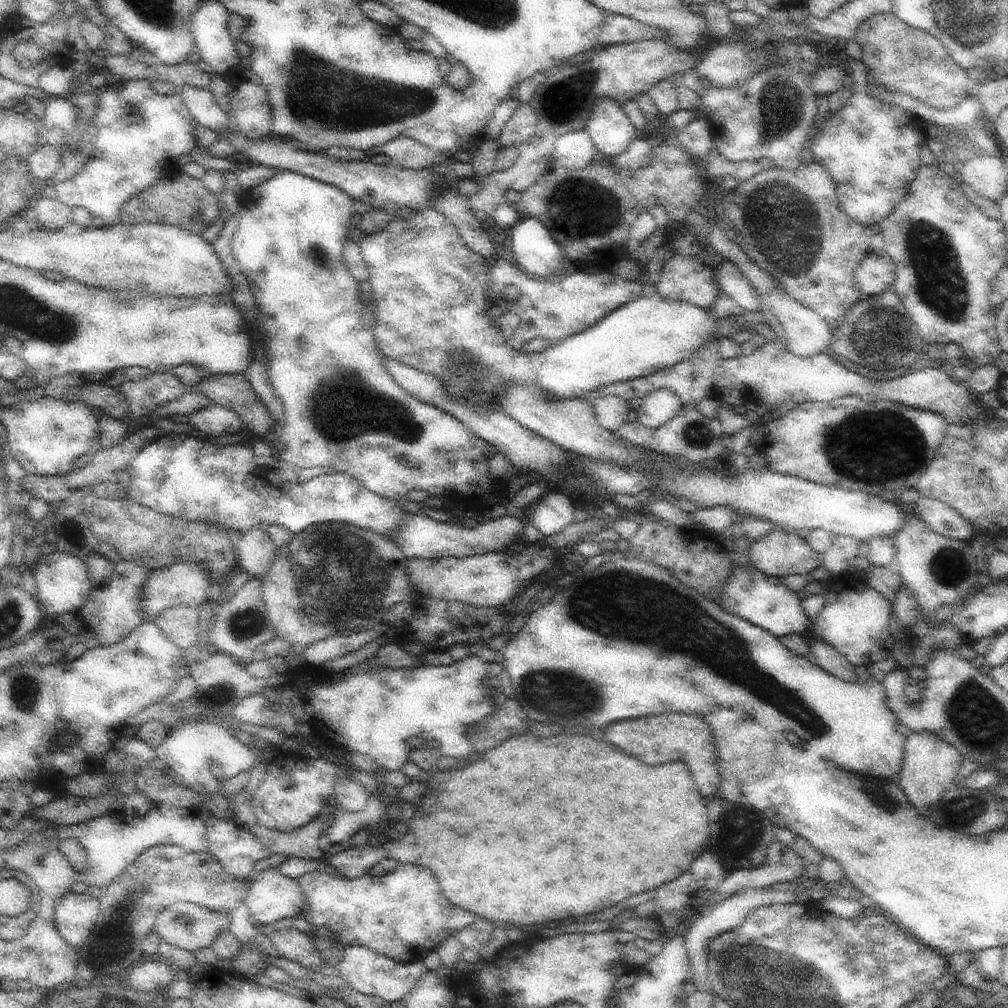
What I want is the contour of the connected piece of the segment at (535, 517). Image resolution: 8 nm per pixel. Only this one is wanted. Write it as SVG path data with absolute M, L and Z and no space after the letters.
M552 489L536 499L531 507L529 519L543 536L555 535L575 522L576 509L568 495Z

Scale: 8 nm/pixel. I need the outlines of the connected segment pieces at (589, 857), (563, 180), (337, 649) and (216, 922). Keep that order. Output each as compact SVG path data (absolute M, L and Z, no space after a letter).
M530 730L524 734L510 737L508 740L504 741L502 746L498 746L498 748L494 748L494 750L488 750L488 752L480 754L480 758L478 758L474 764L468 764L464 770L450 770L450 772L440 772L438 770L438 774L432 776L432 780L430 780L430 784L428 784L428 790L426 790L426 794L424 794L422 804L419 803L415 812L412 813L411 816L407 816L407 821L408 830L403 840L388 846L390 856L393 859L397 859L399 862L424 866L424 868L432 870L432 874L436 876L436 880L438 880L438 884L440 884L444 896L446 896L454 906L470 911L474 913L476 917L488 919L490 922L505 927L508 927L508 924L514 924L514 926L532 926L532 924L542 924L542 922L556 922L556 920L566 920L566 918L596 914L596 912L602 912L602 910L606 910L606 908L612 908L612 906L618 904L618 902L626 902L630 896L636 896L636 894L640 894L640 892L658 888L658 886L662 886L662 884L674 880L676 876L681 875L680 872L686 872L686 870L692 866L692 862L696 860L698 854L704 852L704 850L709 847L712 831L711 826L708 826L710 820L708 820L708 812L706 812L704 798L702 798L702 794L698 792L698 788L696 788L696 784L694 784L694 780L692 780L692 776L690 776L690 772L688 772L688 766L686 766L684 762L672 762L672 764L664 764L664 766L648 766L648 764L644 764L644 762L632 758L632 756L626 756L622 750L618 750L618 748L612 746L610 742L598 742L598 740L594 740L592 736L566 736L566 734L562 734L562 736L552 736L552 738L536 738L534 733Z
M658 141L657 144L654 158L643 169L618 168L600 152L587 169L565 169L550 162L544 174L524 190L522 199L514 204L516 210L521 217L538 218L577 268L592 265L610 270L616 260L628 255L626 241L636 218L644 209L660 204L660 196L656 194L660 174L666 182L668 168L682 166L682 154L676 152L676 141Z
M379 622L378 626L366 629L366 632L358 632L358 634L352 634L352 636L334 635L326 640L311 644L303 657L308 665L314 666L317 670L322 670L322 664L326 664L328 660L336 660L340 656L356 652L358 648L366 646L374 638L382 636L384 630L386 630L386 622Z
M178 901L164 908L157 916L154 931L163 941L195 952L201 948L211 947L222 931L228 931L231 927L232 915L231 912L210 910L196 903Z

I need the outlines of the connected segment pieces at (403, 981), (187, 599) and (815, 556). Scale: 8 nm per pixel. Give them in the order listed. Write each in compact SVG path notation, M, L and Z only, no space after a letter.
M362 945L346 948L336 969L339 972L338 979L344 979L348 986L365 995L378 995L390 1004L408 996L416 983L430 971L422 961L403 963Z
M175 562L170 566L154 569L144 583L143 592L140 592L144 620L152 623L166 609L180 605L193 606L198 609L200 604L206 602L211 586L208 580L207 569L203 565Z
M774 528L758 542L750 543L751 564L768 576L810 575L823 564L823 554L810 548L804 535Z

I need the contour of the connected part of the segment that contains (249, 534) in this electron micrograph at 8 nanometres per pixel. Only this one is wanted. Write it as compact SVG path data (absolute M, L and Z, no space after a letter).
M252 527L243 534L237 556L250 578L262 579L275 563L276 546L264 527Z

